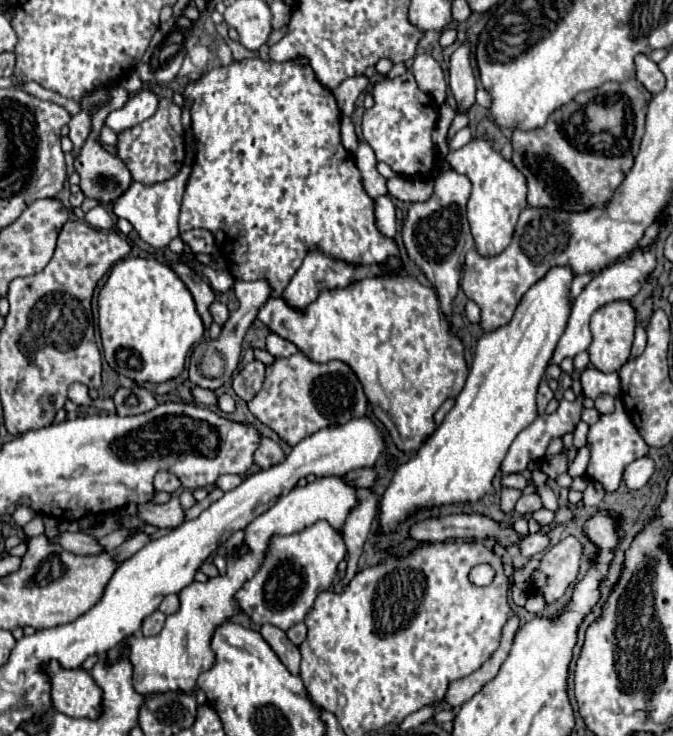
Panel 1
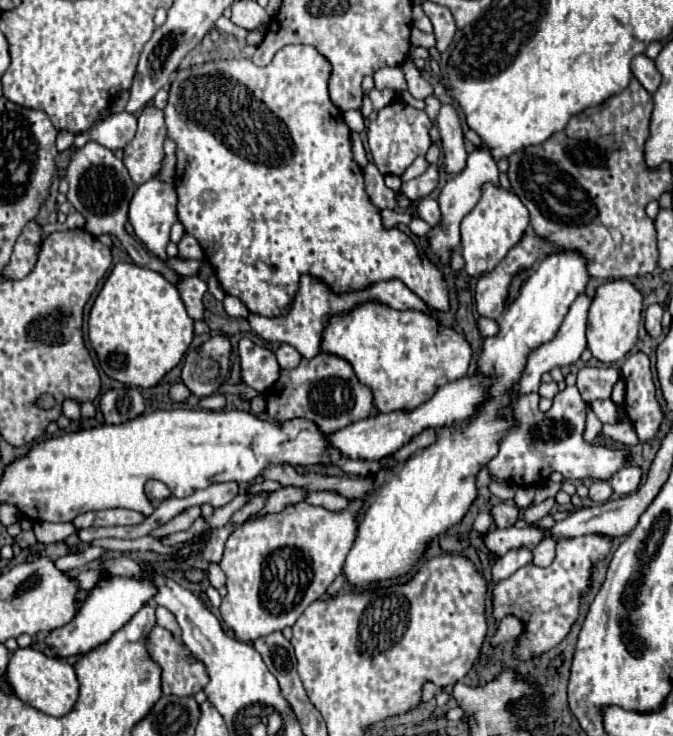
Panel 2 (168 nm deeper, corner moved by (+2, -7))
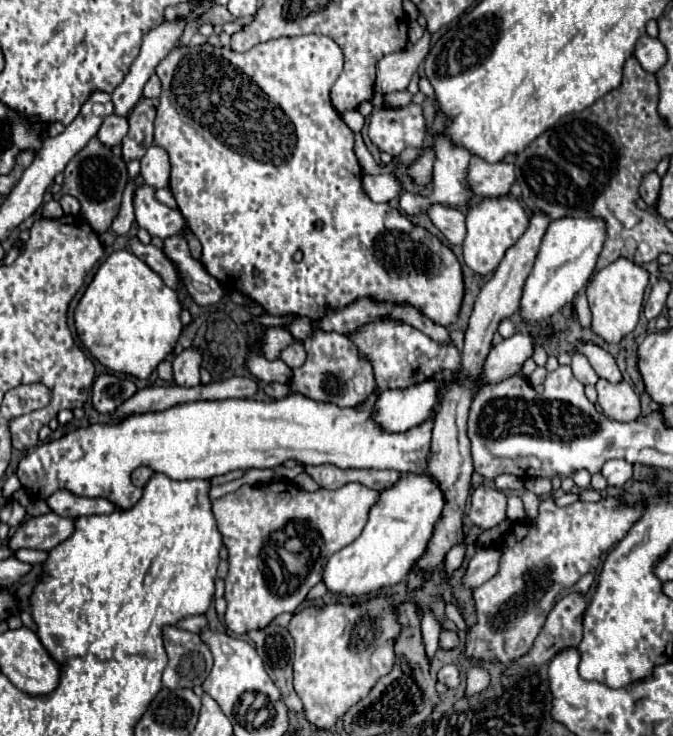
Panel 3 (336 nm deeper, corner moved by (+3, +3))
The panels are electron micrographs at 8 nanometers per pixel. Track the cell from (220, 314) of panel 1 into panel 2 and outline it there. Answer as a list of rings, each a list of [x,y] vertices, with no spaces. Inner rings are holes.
[[[180,277],[176,283],[176,289],[184,301],[184,307],[192,319],[202,319],[204,305],[202,305],[202,295],[206,293],[206,283],[198,277]]]

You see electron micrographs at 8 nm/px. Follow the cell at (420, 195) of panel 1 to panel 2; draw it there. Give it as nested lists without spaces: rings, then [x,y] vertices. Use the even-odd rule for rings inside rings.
[[[422,199],[422,201],[418,203],[418,207],[414,207],[414,209],[418,211],[420,219],[424,219],[430,227],[436,227],[436,225],[440,223],[440,207],[438,207],[436,201],[432,201],[432,199]]]

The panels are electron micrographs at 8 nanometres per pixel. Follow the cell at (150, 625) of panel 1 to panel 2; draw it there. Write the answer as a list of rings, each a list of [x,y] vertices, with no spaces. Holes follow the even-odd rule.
[[[154,627],[148,639],[154,661],[162,667],[162,691],[166,695],[194,697],[208,683],[206,667],[188,651],[188,647],[172,637],[164,627]]]

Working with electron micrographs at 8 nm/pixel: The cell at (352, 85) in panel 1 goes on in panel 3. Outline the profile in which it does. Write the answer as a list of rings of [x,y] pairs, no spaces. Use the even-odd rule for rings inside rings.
[[[425,33],[413,49],[405,49],[399,53],[385,55],[377,63],[377,81],[375,91],[381,91],[383,95],[403,91],[407,89],[411,75],[417,71],[419,63],[427,57],[431,47],[431,33]]]

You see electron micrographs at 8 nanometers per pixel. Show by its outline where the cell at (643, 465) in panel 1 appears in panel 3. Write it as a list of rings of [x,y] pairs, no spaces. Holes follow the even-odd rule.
[[[611,459],[603,465],[603,477],[613,487],[623,487],[633,477],[633,465],[625,459]]]

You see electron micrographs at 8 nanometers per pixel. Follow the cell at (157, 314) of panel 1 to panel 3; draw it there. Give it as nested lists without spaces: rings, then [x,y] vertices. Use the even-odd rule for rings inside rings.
[[[123,249],[111,253],[97,269],[75,309],[75,327],[83,345],[101,365],[147,379],[179,341],[181,303],[145,261]]]

